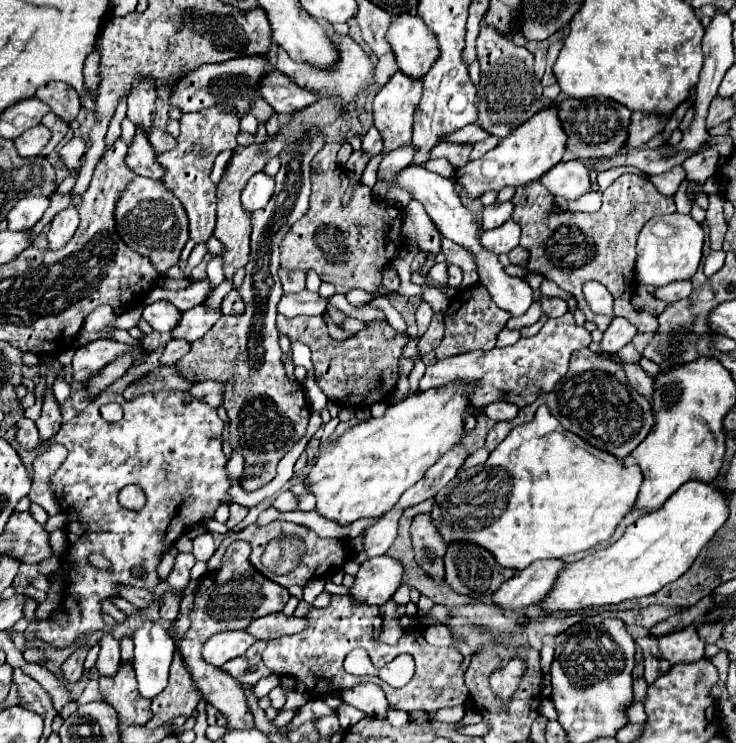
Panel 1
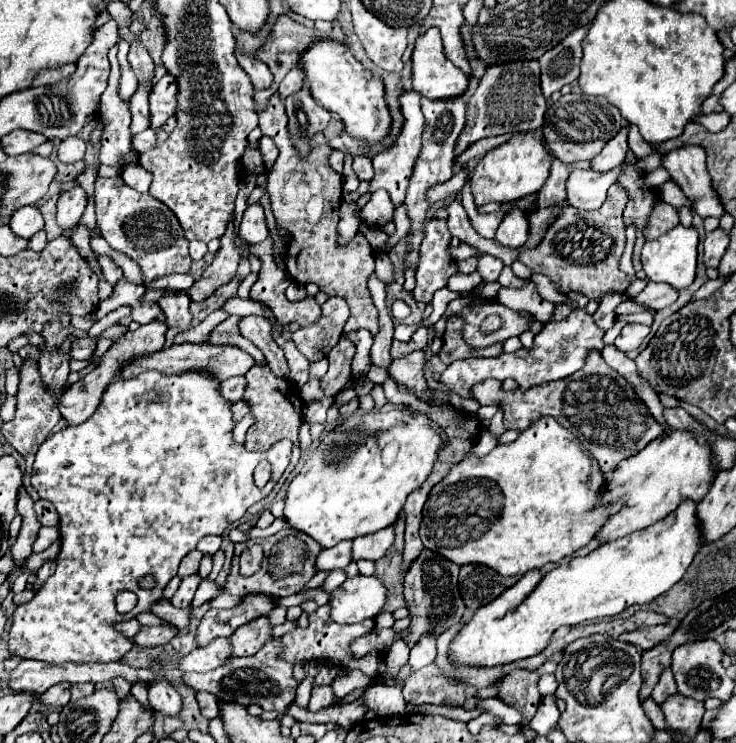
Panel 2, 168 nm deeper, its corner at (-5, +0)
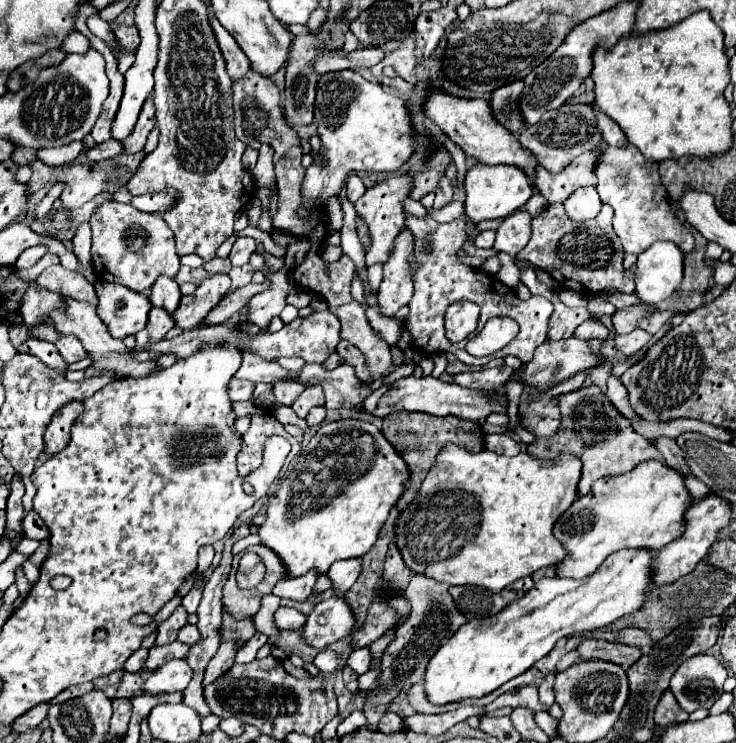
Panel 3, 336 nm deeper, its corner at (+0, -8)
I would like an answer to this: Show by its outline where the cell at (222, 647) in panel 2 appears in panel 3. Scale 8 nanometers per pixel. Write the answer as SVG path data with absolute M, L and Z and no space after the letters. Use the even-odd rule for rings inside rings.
M184 658L182 660L170 660L162 668L158 668L152 674L152 678L146 680L142 690L150 692L150 694L176 692L176 690L182 692L186 688L186 684L192 680L192 676L194 676L194 672Z

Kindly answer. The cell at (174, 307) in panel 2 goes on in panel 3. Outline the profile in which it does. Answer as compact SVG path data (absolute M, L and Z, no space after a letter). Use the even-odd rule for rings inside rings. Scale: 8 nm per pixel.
M160 276L156 280L156 284L150 288L150 302L152 302L152 306L164 308L170 316L178 308L180 298L182 298L182 294L178 290L178 284L172 278L168 278L168 276Z

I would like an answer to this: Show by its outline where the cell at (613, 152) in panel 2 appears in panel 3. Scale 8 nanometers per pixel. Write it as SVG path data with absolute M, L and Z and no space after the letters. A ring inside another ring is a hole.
M596 150L584 152L560 174L552 174L536 164L536 188L550 204L564 202L576 188L596 186L596 172L592 172L592 164L596 164Z

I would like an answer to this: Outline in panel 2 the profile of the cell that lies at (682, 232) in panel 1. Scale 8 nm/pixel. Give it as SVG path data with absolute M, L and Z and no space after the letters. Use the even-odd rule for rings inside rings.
M675 226L673 230L665 232L659 238L647 240L643 246L643 252L641 252L641 262L643 262L643 270L649 278L649 282L663 282L663 284L669 284L677 290L691 286L695 280L697 244L699 244L697 230L695 228L681 228L681 226Z

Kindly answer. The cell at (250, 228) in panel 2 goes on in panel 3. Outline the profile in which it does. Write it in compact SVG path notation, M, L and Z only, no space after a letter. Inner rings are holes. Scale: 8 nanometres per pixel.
M238 236L236 242L234 242L234 246L232 246L232 252L230 252L232 266L244 266L254 250L256 250L256 240L254 238L250 238L250 236Z

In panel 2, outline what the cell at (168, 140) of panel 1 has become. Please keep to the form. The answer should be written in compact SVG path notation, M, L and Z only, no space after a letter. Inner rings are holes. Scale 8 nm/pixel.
M147 128L147 130L139 132L137 136L131 138L131 146L133 146L133 150L139 152L139 154L145 152L145 150L149 150L149 148L155 148L155 130Z

